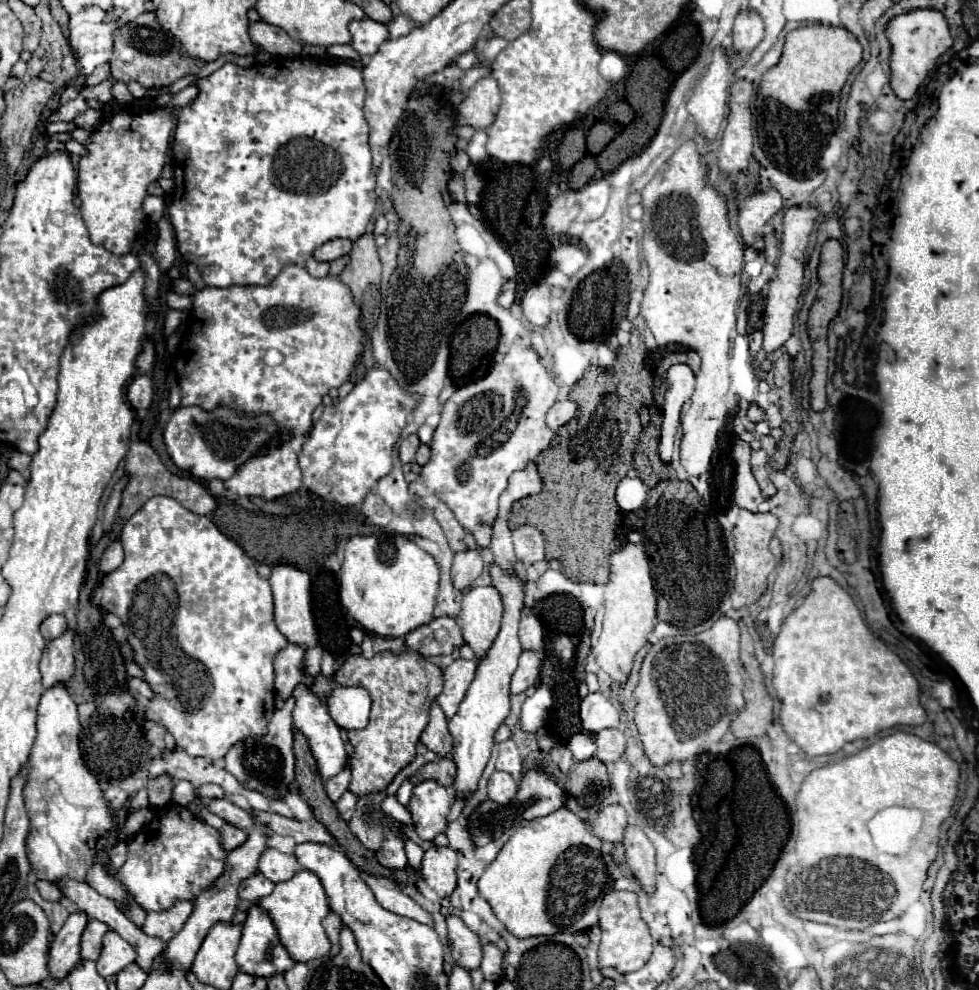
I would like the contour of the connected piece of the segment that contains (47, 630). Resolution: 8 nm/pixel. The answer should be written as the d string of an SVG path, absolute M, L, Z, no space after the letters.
M54 614L54 616L48 616L48 618L40 624L40 634L42 634L46 640L52 640L52 638L60 636L66 628L68 628L68 620L66 620L62 614Z

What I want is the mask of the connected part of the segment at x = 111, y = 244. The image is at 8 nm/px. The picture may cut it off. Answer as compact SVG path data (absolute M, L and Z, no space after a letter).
M194 84L171 97L166 108L144 112L140 116L116 114L92 132L88 154L78 164L78 192L82 200L82 216L94 244L104 246L112 254L128 254L130 244L136 238L136 230L146 224L142 202L150 182L158 180L160 170L166 164L166 152L170 148L170 132L174 132L170 108L185 106L196 98Z

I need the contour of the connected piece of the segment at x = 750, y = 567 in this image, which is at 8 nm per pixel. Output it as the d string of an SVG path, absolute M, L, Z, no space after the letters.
M740 510L740 520L734 528L734 540L736 540L736 554L734 554L736 582L734 582L734 592L732 592L732 608L734 610L756 604L758 598L764 594L764 590L768 586L768 574L778 564L778 560L770 552L770 540L774 538L776 528L778 528L778 518L774 514L770 514L770 512L752 514L748 510Z

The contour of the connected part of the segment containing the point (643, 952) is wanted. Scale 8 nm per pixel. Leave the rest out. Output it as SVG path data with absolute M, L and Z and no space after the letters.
M608 890L600 906L600 928L602 928L602 942L598 948L600 968L616 968L620 974L630 974L640 970L650 960L654 950L654 938L650 934L648 924L640 916L636 892Z

